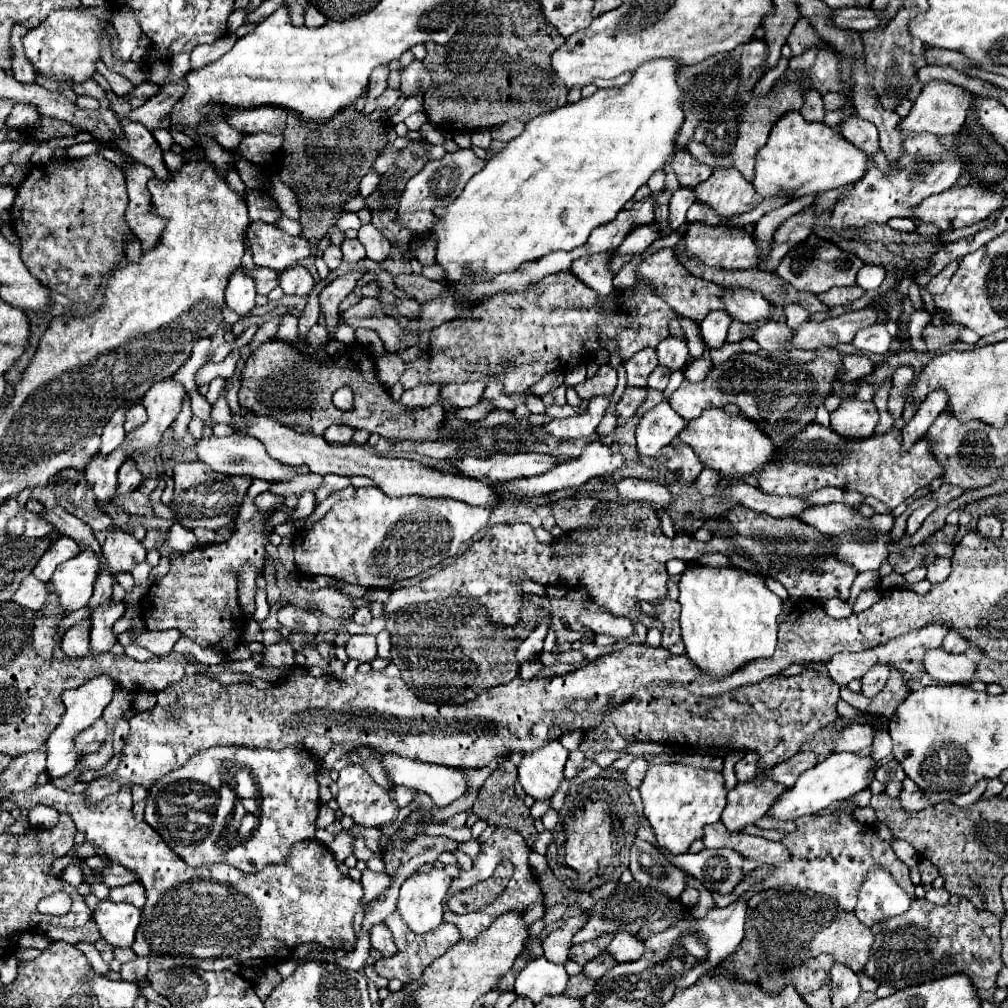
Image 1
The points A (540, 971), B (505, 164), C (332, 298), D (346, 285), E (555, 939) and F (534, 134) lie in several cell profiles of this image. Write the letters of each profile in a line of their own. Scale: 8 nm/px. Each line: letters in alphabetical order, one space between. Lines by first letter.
A
B F
C D
E

